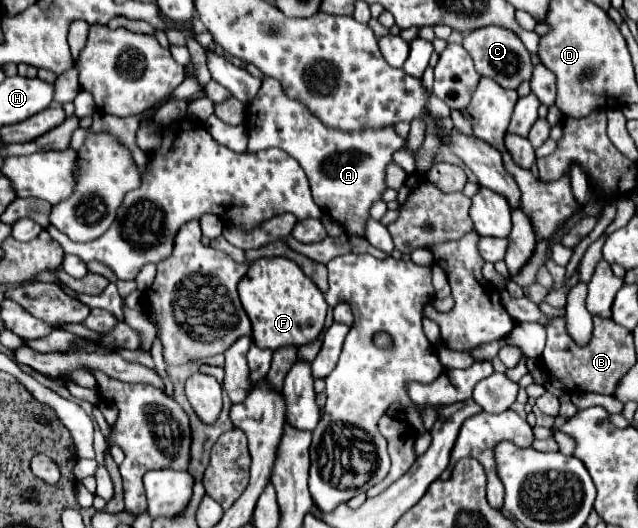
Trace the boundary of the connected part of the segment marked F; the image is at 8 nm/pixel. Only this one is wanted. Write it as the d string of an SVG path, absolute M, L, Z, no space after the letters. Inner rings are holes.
M285 257L259 259L251 263L245 279L239 283L239 297L253 325L253 343L261 349L277 351L281 347L301 347L317 339L325 325L327 303L315 283Z

